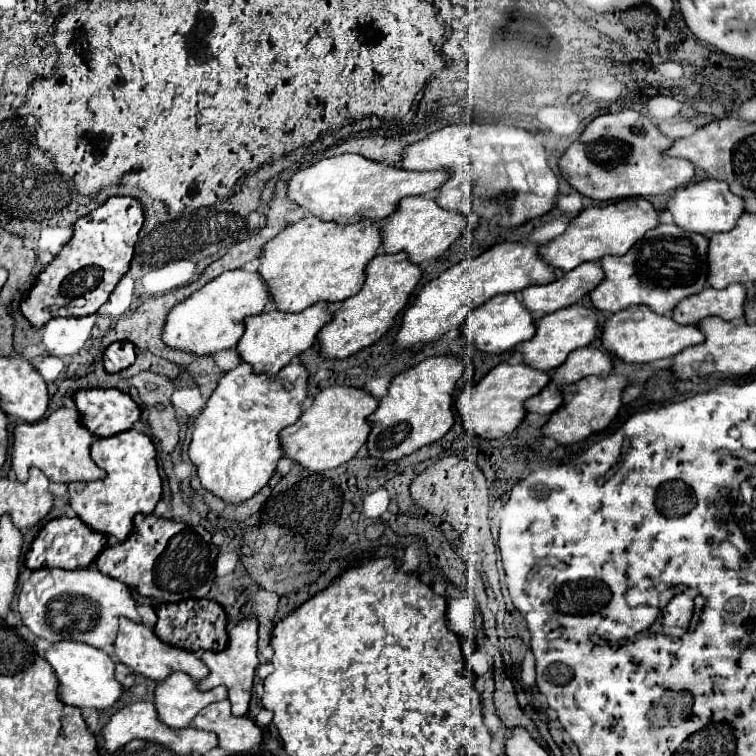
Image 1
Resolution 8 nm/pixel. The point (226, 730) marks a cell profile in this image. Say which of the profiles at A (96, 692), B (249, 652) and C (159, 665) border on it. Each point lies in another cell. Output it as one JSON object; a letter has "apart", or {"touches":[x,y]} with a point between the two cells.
{"A":"apart","B":{"touches":[231,710]},"C":"apart"}

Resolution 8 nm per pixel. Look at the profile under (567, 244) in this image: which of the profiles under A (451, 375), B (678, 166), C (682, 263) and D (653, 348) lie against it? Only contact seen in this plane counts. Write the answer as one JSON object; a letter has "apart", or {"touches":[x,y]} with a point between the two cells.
{"A":"apart","B":{"touches":[627,198]},"C":{"touches":[632,246]},"D":"apart"}

